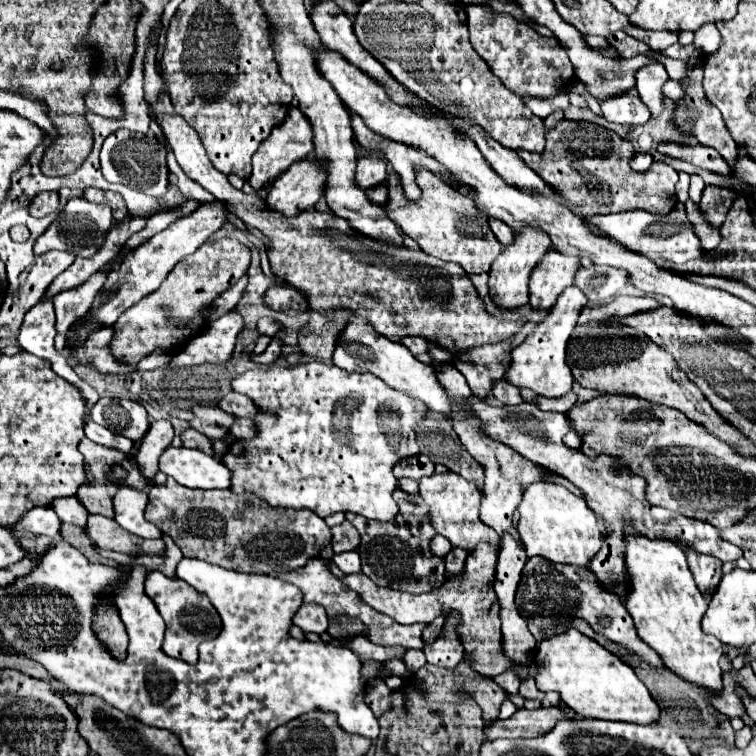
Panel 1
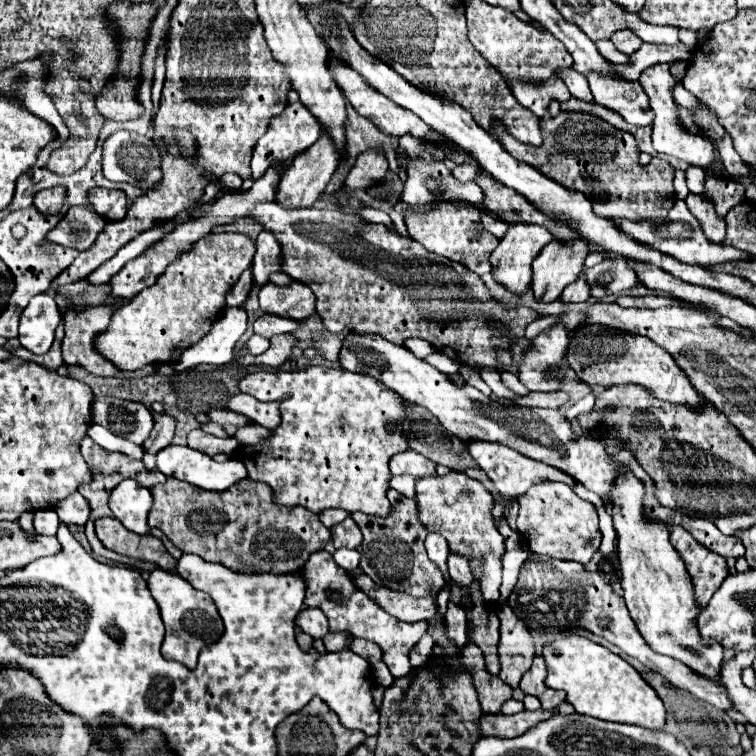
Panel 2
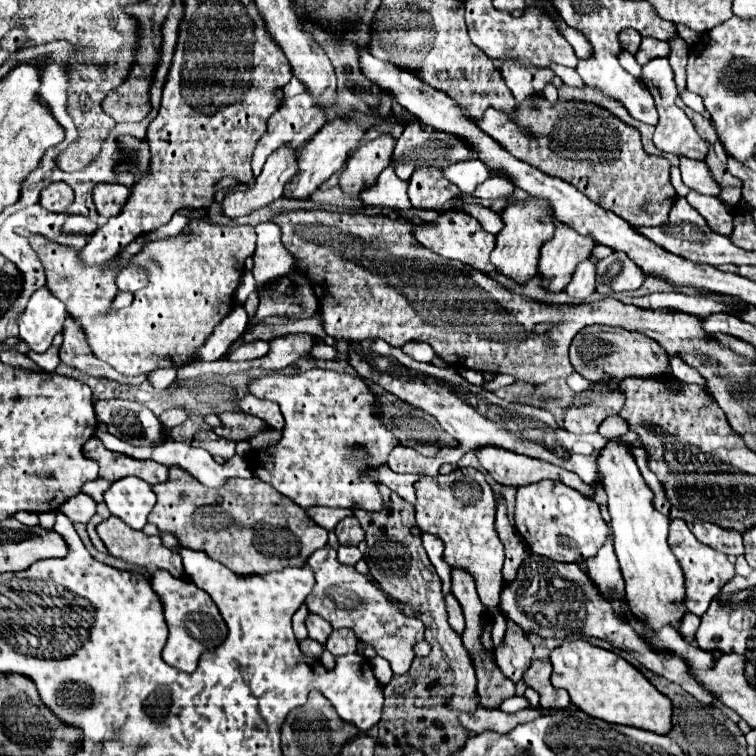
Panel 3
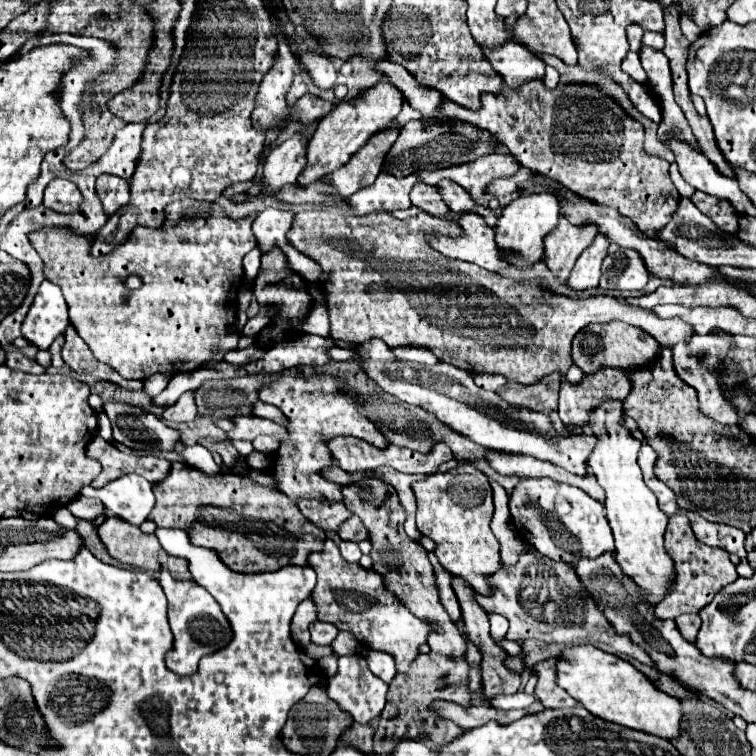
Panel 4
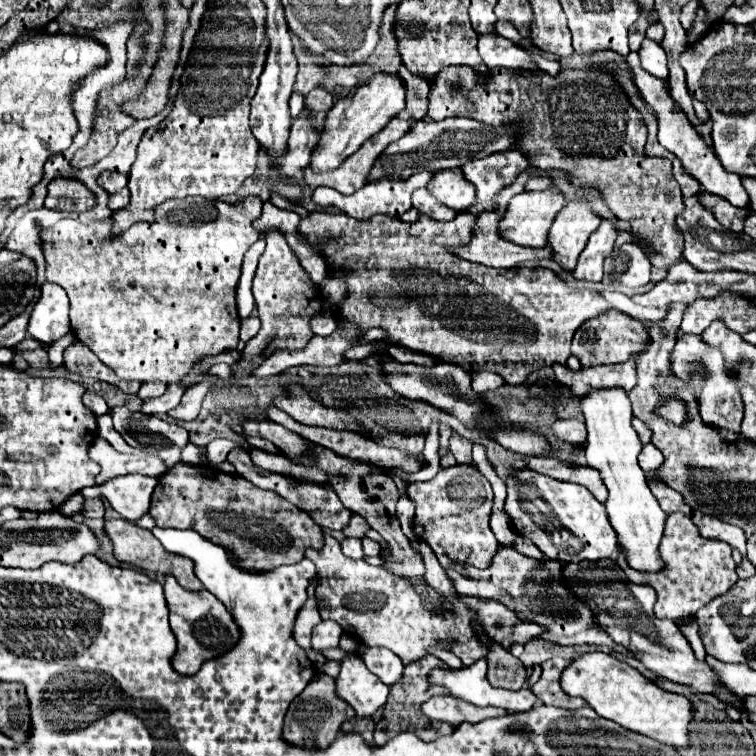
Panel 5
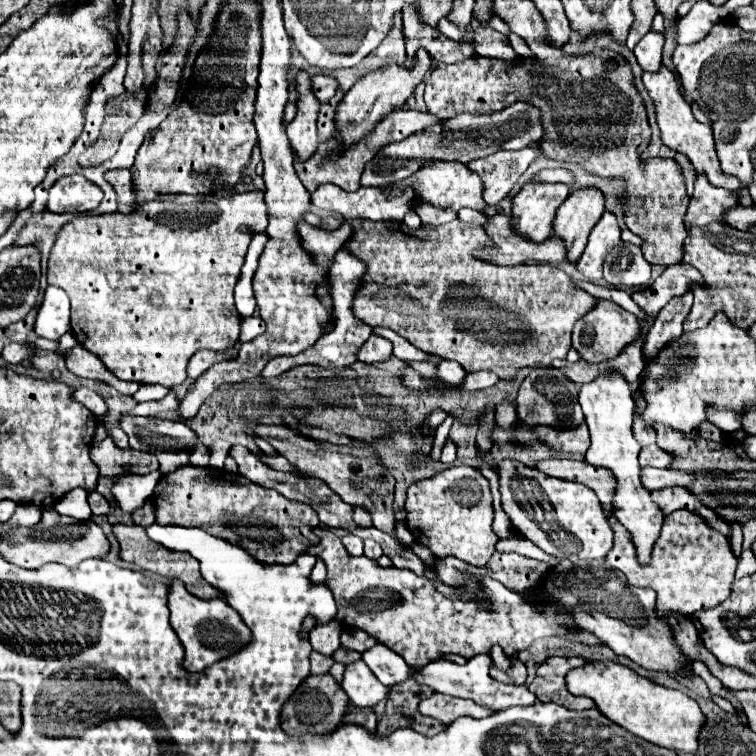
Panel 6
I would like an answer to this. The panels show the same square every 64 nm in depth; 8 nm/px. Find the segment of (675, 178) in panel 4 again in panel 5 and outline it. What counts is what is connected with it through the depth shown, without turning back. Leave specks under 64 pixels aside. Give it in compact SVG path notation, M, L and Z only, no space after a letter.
M674 158L672 164L674 164L674 178L678 180L678 184L680 184L680 188L682 188L682 194L684 194L686 198L688 198L688 196L694 196L694 194L698 192L700 184L698 184L696 180L692 180L692 176L688 176L688 172L684 172L680 160Z

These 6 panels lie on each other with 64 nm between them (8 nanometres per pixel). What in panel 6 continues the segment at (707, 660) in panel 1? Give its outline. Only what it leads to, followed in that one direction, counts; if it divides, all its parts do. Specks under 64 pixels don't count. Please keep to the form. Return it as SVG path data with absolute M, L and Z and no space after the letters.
M618 370L598 374L592 382L582 384L578 402L586 416L586 424L590 428L590 438L592 438L592 444L584 458L588 464L610 468L614 476L618 478L618 488L616 488L616 496L612 502L614 516L632 534L632 540L638 550L638 558L642 564L646 564L650 560L652 544L656 542L660 534L664 514L650 500L650 492L642 488L640 484L640 464L638 464L640 446L632 436L632 418L634 418L636 404L632 400L630 384Z

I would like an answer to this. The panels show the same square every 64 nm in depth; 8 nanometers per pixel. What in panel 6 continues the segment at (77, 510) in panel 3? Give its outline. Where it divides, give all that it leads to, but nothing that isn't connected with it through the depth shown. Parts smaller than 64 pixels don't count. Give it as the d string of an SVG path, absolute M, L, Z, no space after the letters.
M96 490L88 496L88 504L90 504L94 516L104 516L104 514L112 512L112 508L116 508L112 502L108 502L108 500L106 500L100 492L96 492Z

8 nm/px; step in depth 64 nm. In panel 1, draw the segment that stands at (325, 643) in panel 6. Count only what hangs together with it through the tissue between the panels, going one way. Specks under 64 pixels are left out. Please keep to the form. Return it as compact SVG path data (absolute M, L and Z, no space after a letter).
M302 604L300 610L294 614L292 622L300 626L304 632L324 634L328 628L328 616L324 608L320 608L318 604Z

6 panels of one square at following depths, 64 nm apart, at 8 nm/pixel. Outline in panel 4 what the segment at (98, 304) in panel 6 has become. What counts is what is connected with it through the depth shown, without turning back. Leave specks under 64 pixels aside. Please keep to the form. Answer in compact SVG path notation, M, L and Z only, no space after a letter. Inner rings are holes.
M216 202L168 206L166 220L160 228L136 226L126 242L98 258L90 254L96 234L80 234L74 228L42 228L32 232L30 240L44 262L46 278L58 284L64 292L70 308L70 324L90 346L96 360L112 366L124 378L146 380L154 374L186 374L206 362L222 358L228 350L236 350L240 334L232 330L232 324L236 318L236 294L244 274L242 258L256 246L256 238L250 228L252 220L254 216L232 220ZM176 212L182 212L178 222ZM180 226L194 226L194 232L182 236ZM130 274L140 276L142 286L138 290L124 288L124 280Z

